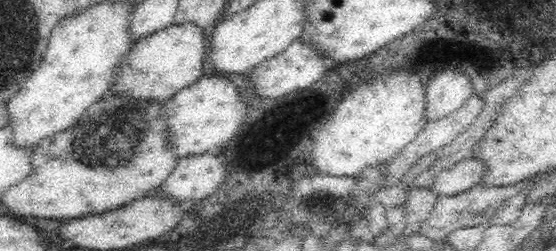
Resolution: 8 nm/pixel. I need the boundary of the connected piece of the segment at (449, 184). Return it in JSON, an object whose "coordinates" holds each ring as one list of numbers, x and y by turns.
{"coordinates":[[463,159,451,169,438,173,428,190,435,196,452,196,478,185,482,167,469,159]]}

